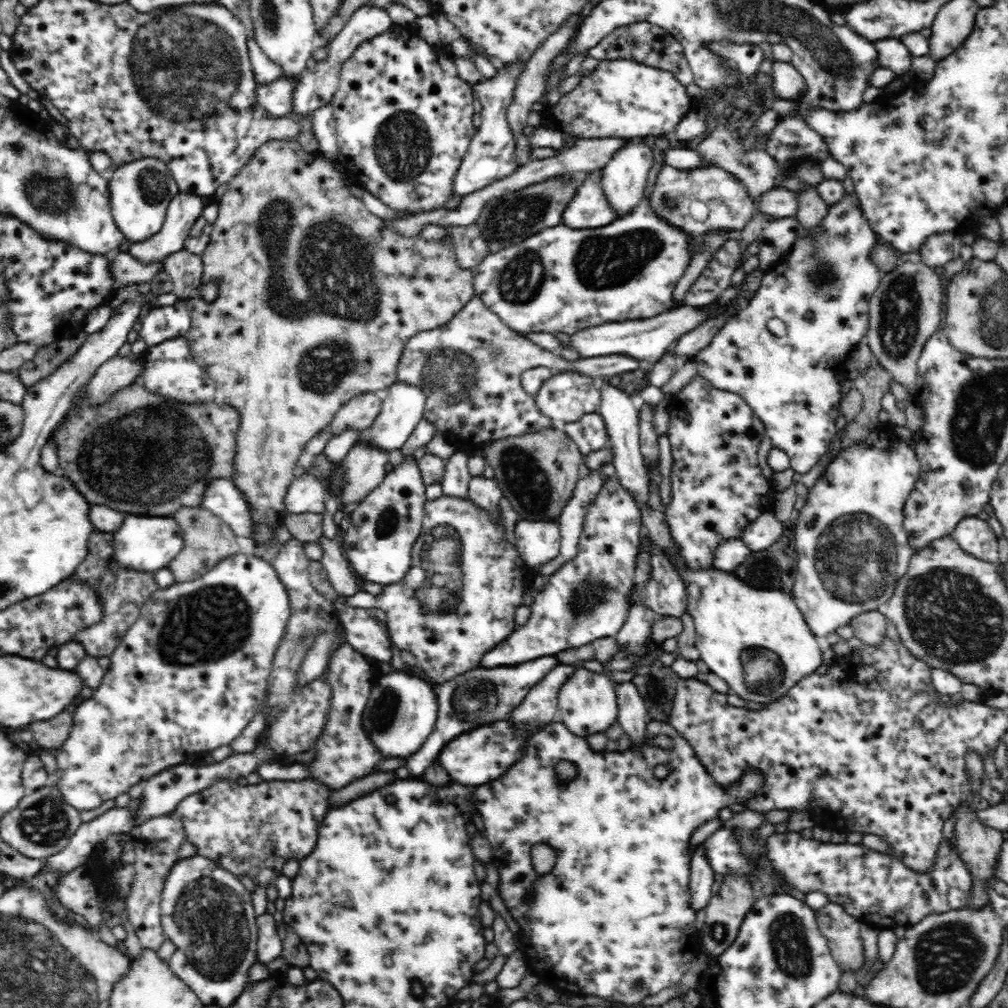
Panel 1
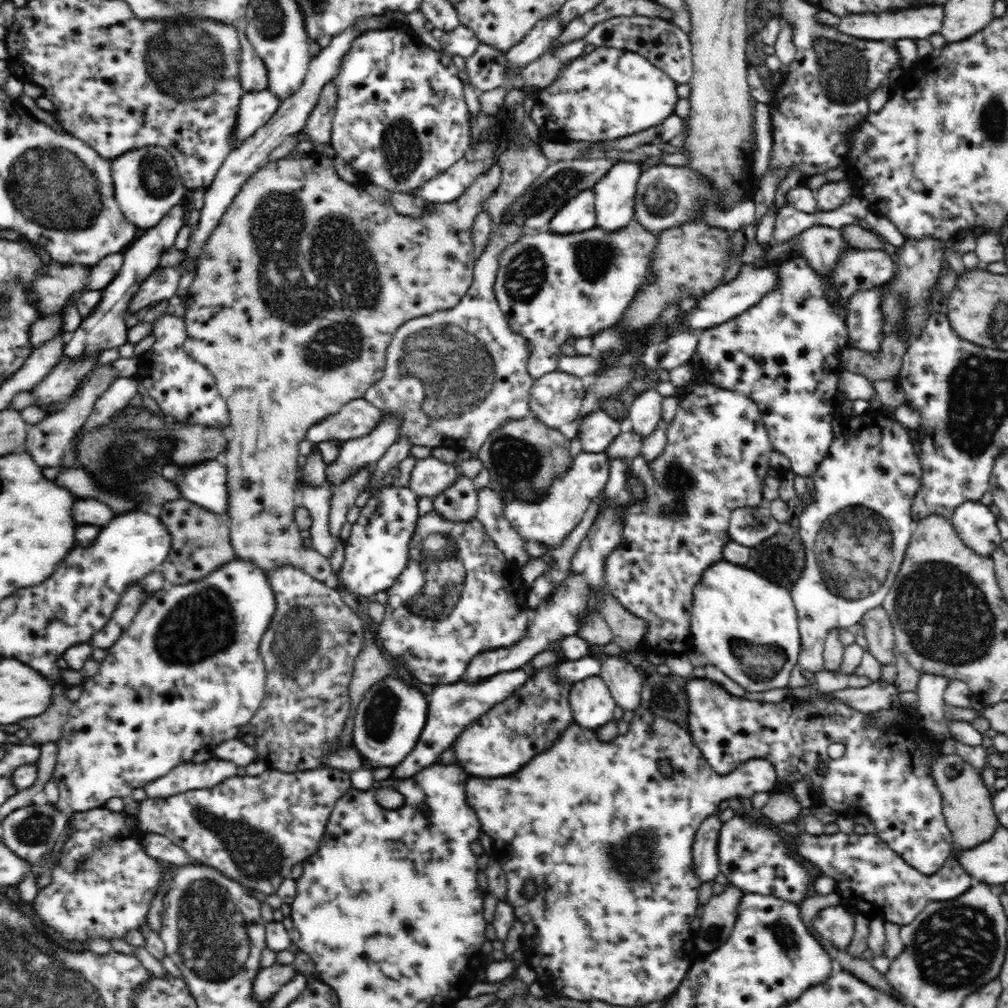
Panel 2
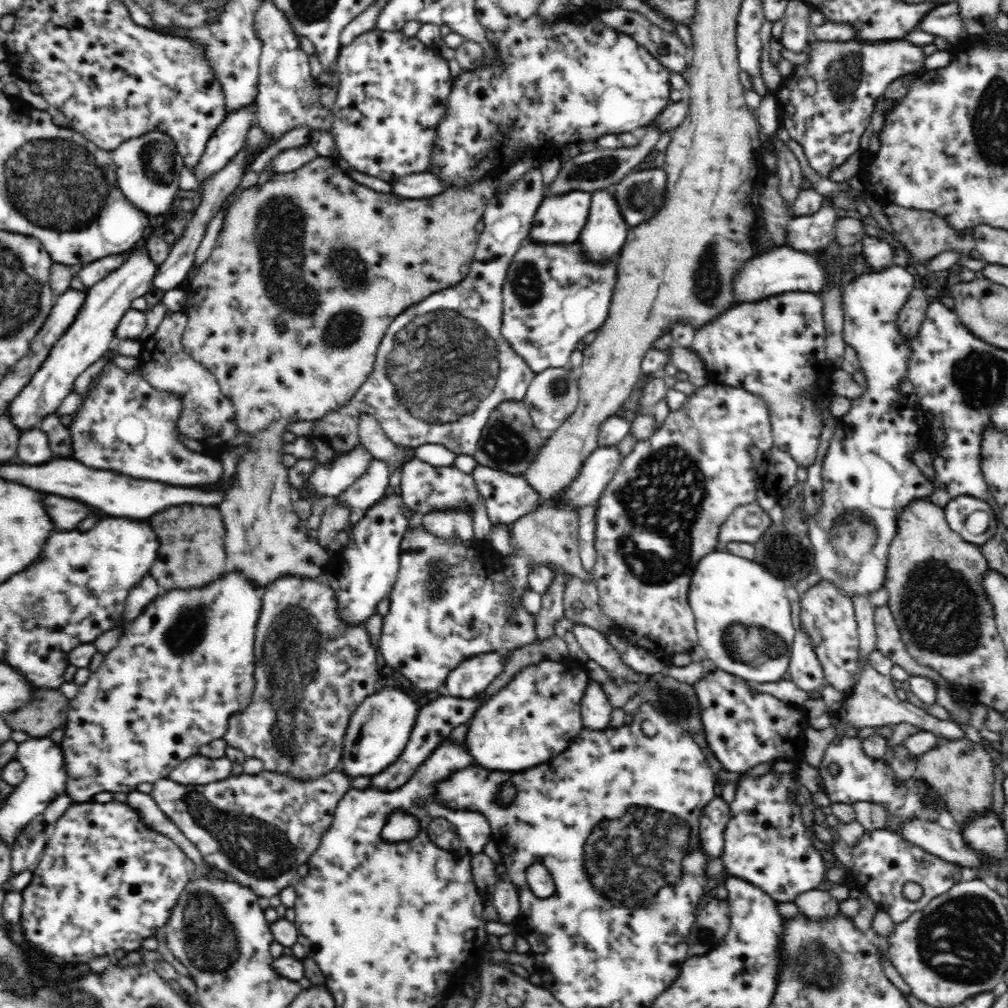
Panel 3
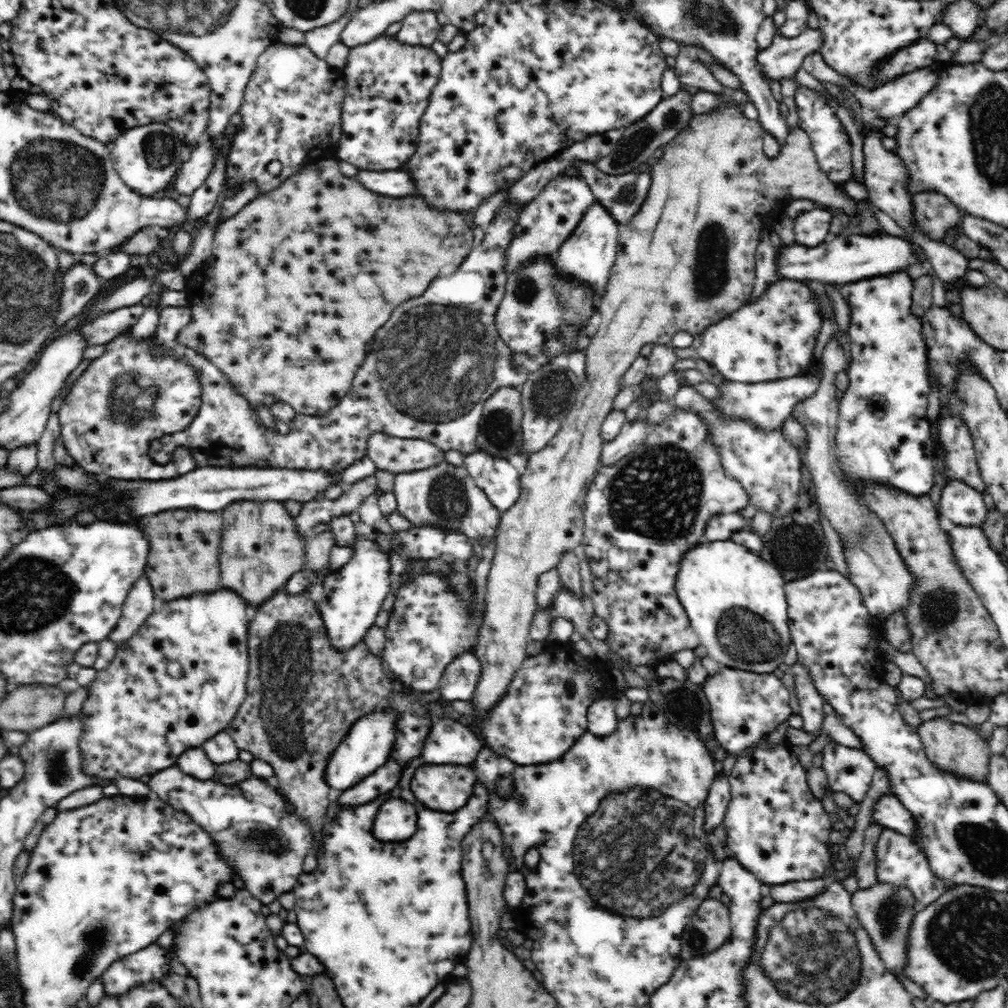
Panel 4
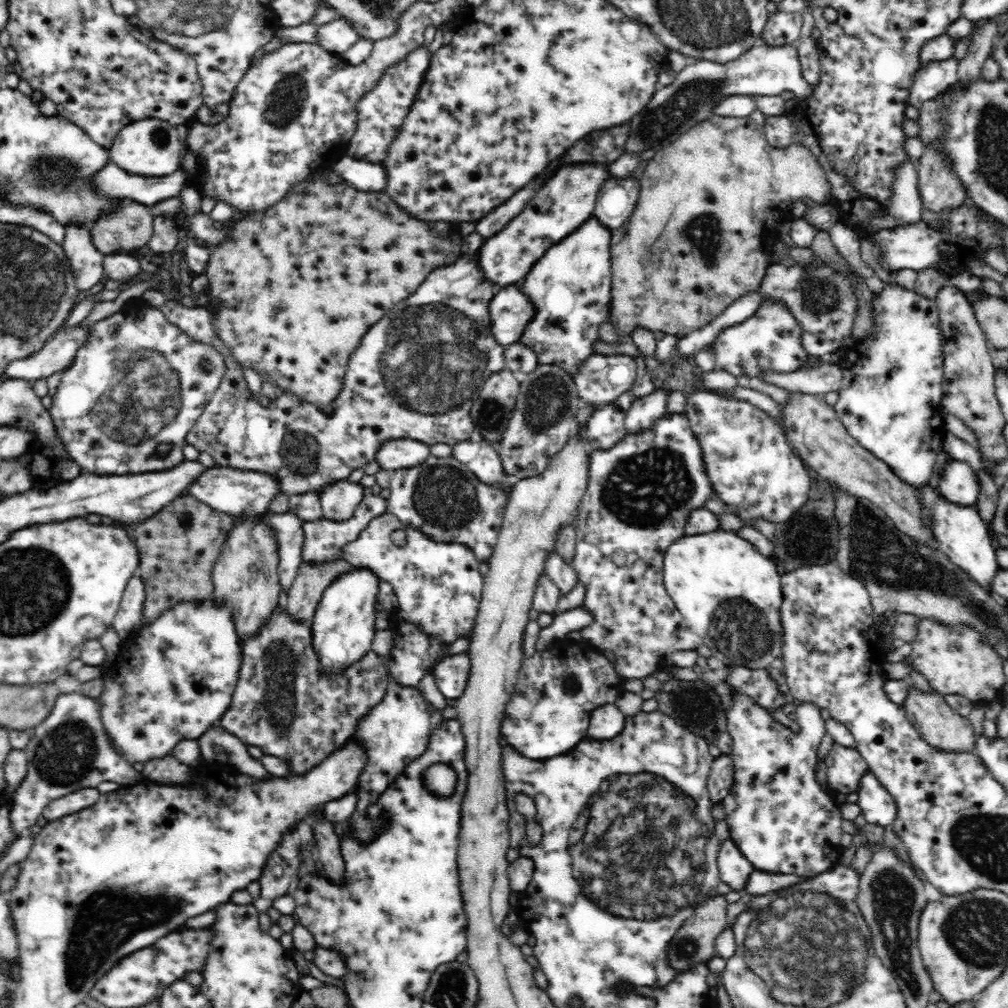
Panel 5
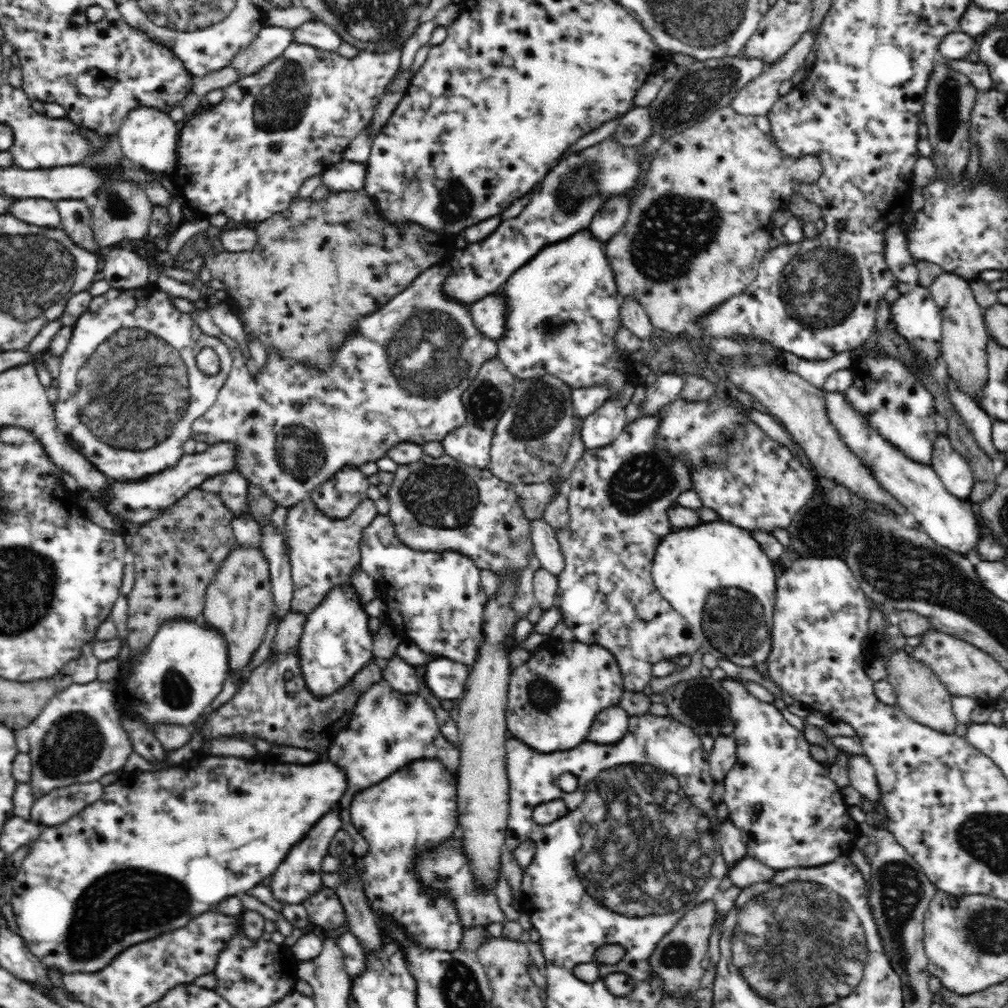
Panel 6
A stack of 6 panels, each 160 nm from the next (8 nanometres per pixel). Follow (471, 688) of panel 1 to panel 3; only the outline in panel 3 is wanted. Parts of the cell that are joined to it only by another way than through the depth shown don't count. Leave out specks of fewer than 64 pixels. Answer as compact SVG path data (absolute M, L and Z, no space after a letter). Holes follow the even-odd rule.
M443 692L438 694L440 694L440 698L436 698L434 702L426 704L426 706L419 707L414 728L410 732L408 742L406 742L400 758L396 758L396 762L388 765L382 772L370 777L371 783L368 787L388 791L396 790L398 786L406 784L412 774L416 772L416 766L420 766L430 756L430 752L434 752L444 740L447 740L454 728L458 728L460 724L466 724L468 720L471 720L475 712L483 705L480 701L480 695L472 698L458 698Z

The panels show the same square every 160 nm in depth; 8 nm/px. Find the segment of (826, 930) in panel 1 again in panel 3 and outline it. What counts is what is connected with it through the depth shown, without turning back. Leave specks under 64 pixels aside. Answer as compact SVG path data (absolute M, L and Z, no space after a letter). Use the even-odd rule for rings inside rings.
M816 888L798 894L794 904L810 920L834 918L839 910L839 902L830 895L829 890L821 891Z

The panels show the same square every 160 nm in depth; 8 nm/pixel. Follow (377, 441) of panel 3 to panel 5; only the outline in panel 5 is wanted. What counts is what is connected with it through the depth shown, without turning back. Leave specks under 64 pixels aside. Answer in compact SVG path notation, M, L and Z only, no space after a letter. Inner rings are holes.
M411 438L385 440L376 451L375 462L384 471L415 468L431 456L429 444Z

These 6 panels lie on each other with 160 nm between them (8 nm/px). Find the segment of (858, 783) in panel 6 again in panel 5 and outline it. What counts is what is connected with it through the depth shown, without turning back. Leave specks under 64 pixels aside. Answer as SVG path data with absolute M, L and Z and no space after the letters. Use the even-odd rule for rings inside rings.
M868 771L860 778L856 792L859 797L857 804L866 823L890 828L897 818L897 806L894 797L872 772Z

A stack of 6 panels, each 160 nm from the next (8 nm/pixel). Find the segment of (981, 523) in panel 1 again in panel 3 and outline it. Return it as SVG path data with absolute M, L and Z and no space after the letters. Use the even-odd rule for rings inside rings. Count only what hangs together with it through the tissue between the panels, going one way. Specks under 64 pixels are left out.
M956 496L952 498L946 506L944 506L944 516L952 530L955 530L965 541L971 542L973 545L982 546L996 533L998 528L996 513L992 506L980 497L974 496ZM984 510L989 515L989 525L981 534L972 534L967 531L966 520L974 511Z

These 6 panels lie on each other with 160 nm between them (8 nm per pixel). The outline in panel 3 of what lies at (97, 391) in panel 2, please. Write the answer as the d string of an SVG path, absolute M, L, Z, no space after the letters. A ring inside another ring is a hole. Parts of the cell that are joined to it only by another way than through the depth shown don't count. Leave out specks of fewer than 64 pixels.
M42 429L22 431L18 440L17 459L24 465L44 465L56 457L50 449L48 435Z

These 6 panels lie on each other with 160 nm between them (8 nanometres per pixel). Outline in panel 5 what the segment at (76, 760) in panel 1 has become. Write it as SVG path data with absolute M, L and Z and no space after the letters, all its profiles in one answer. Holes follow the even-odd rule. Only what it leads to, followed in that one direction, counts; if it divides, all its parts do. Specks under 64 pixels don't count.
M182 602L177 606L165 610L158 618L154 619L154 622L148 623L142 626L138 632L136 632L131 639L123 641L126 646L122 658L124 658L124 666L118 666L113 664L109 667L109 672L103 677L103 692L99 696L99 702L101 707L99 708L100 718L102 719L102 726L111 743L114 745L116 752L124 757L130 764L136 764L136 762L148 762L148 760L154 760L154 758L164 758L168 754L172 754L174 746L180 742L180 740L197 740L200 738L206 730L212 727L212 724L216 720L220 720L222 714L230 708L230 702L232 702L232 694L236 690L236 684L239 676L241 675L241 663L240 661L240 639L238 639L238 633L236 633L236 627L234 627L234 617L232 617L232 609L226 606L206 606L204 602Z

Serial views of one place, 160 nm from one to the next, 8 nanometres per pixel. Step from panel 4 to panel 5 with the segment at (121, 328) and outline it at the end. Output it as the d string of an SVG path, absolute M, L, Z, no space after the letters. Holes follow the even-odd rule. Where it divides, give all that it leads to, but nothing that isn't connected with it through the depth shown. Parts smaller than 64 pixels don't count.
M75 325L74 327L68 328L68 330L64 330L64 332L57 332L46 342L42 350L31 355L29 358L12 362L4 372L5 378L21 378L22 380L28 380L30 382L40 380L40 378L48 378L48 376L52 376L54 372L58 372L70 366L78 350L81 346L84 346L90 336L91 326L88 325L84 327Z

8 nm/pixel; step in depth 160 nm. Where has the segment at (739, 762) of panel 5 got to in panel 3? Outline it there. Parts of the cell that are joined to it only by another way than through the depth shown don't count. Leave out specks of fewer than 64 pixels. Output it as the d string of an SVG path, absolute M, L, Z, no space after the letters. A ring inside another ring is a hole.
M802 629L795 631L787 670L796 686L806 692L818 690L826 685L822 663L814 654L812 639ZM767 772L757 779L744 777L736 784L734 801L730 804L730 821L725 829L725 842L721 854L724 869L729 877L736 877L750 885L758 886L779 902L793 902L798 894L818 888L827 874L826 865L818 850L814 848L813 826L806 828L802 822L802 807L796 805L795 792L798 791L796 772Z

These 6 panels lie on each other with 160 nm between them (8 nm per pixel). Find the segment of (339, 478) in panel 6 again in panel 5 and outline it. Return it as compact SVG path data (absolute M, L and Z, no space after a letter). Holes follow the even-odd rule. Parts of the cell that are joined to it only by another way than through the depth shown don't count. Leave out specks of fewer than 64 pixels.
M345 479L322 487L318 505L324 518L342 522L352 518L364 496L364 487L360 482L348 483Z

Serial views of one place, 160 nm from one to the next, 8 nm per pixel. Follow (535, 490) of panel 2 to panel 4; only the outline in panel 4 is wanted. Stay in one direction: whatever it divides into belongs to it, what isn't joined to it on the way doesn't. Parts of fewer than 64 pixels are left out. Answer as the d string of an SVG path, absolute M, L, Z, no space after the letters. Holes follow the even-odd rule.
M512 387L498 390L483 403L483 413L478 426L477 448L506 461L514 454L518 454L522 446L522 416L521 392Z

